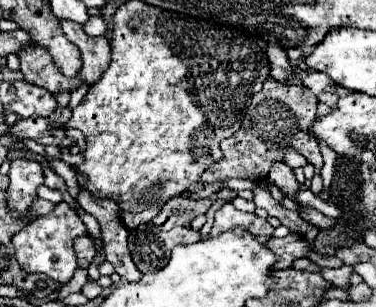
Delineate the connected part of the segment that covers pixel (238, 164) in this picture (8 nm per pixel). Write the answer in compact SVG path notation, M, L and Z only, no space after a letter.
M268 77L264 81L262 91L252 97L240 131L236 131L230 139L224 139L220 143L224 159L220 163L210 165L202 173L200 181L214 183L224 177L228 177L228 179L238 177L238 179L252 179L252 181L266 179L272 169L272 163L284 161L286 151L296 149L298 153L302 153L308 159L308 163L314 165L314 169L316 169L314 185L316 185L316 181L320 179L322 163L324 163L320 149L318 149L318 139L316 139L316 135L312 135L312 131L308 131L308 127L312 127L312 123L316 119L316 109L318 109L318 99L310 89L306 89L304 85L294 85L290 81L280 83L280 81L274 81L272 77Z

